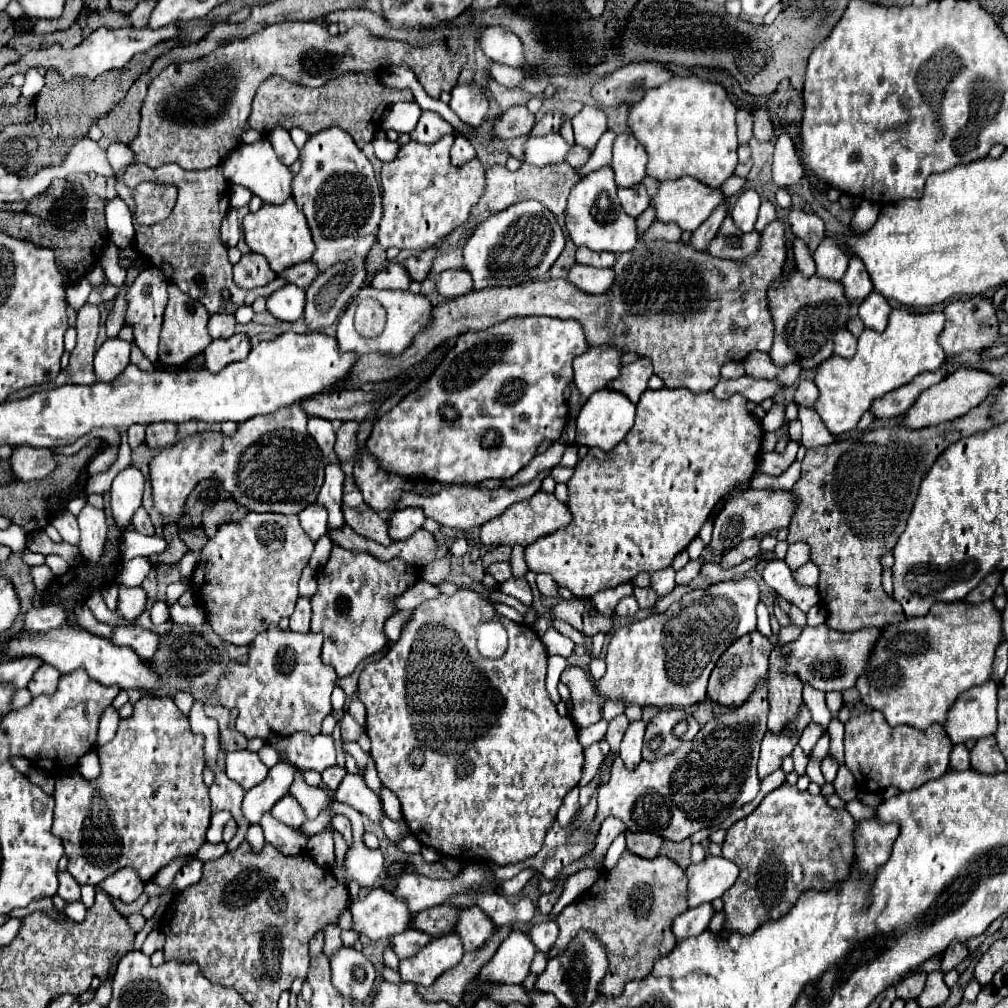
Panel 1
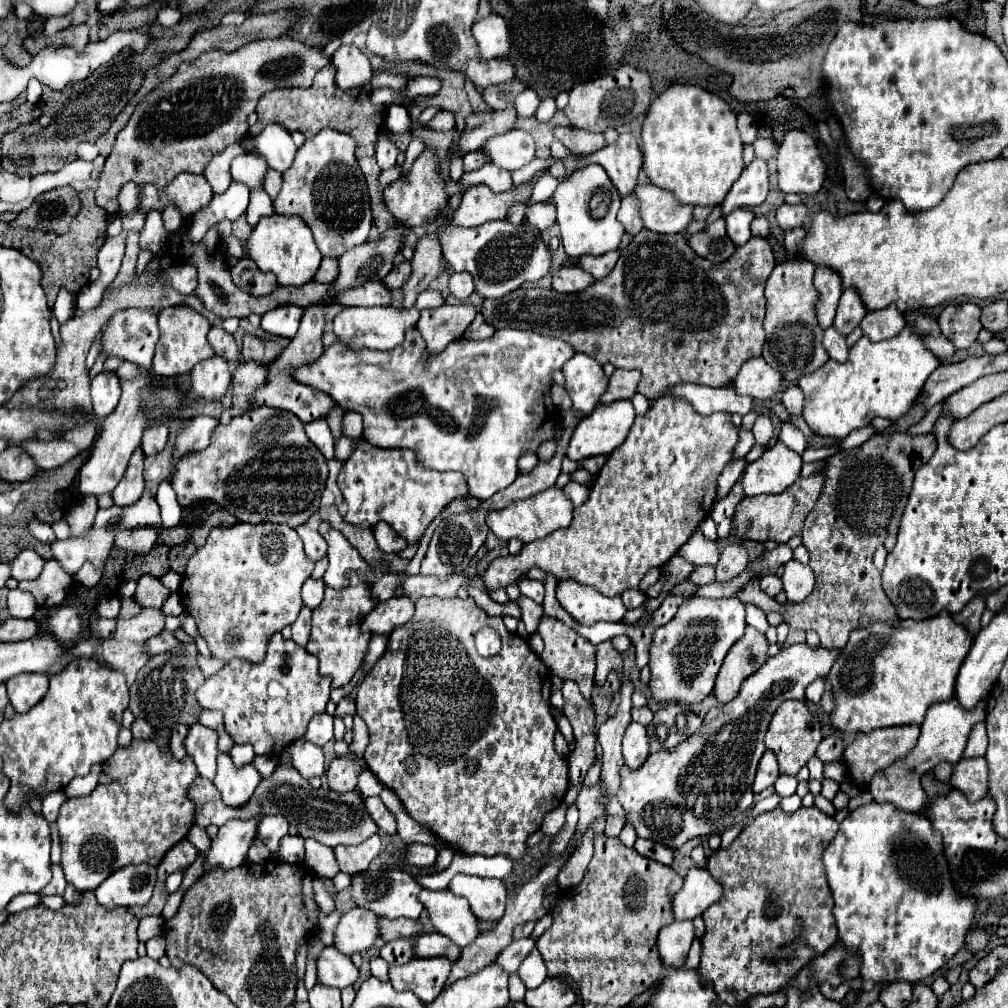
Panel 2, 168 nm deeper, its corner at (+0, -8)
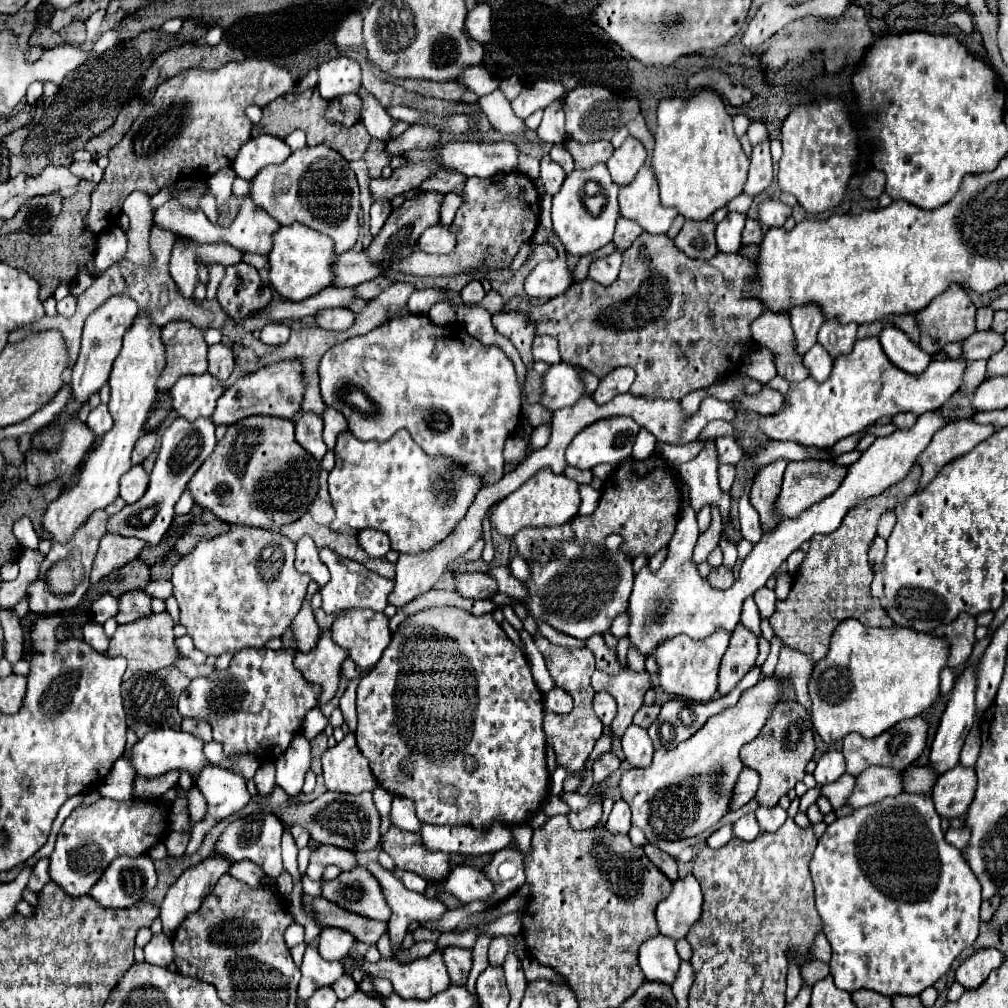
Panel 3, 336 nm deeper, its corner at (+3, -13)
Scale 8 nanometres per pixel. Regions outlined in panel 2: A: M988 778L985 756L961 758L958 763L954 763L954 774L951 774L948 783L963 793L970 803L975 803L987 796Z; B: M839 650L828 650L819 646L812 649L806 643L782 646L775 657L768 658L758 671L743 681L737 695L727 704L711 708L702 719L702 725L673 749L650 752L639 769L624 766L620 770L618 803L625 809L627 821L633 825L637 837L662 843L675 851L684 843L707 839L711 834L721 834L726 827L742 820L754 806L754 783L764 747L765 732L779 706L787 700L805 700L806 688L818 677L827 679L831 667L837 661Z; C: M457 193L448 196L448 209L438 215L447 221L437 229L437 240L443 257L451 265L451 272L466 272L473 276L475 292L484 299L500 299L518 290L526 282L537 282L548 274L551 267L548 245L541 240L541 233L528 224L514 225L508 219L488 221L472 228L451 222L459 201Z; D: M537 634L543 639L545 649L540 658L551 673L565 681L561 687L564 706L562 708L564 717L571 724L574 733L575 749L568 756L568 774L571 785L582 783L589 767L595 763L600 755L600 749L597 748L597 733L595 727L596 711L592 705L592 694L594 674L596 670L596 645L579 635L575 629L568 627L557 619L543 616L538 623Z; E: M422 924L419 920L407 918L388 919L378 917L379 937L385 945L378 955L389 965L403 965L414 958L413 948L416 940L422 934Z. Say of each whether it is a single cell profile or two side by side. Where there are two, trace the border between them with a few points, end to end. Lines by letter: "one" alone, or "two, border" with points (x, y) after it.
A: one
B: one
C: one
D: two, border (565, 681), (568, 679), (572, 680), (577, 685), (582, 696), (591, 704)
E: two, border (418, 935), (413, 934), (410, 937), (394, 938), (386, 942)

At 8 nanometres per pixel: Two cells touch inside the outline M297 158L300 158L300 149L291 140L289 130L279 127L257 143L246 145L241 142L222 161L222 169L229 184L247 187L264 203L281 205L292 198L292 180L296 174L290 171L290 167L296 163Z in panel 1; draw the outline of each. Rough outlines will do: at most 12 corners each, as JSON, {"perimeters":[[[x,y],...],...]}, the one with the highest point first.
{"perimeters":[[[275,128],[265,136],[280,163],[290,168],[300,149],[289,130]],[[266,137],[222,161],[229,184],[264,203],[292,198],[296,174]]]}

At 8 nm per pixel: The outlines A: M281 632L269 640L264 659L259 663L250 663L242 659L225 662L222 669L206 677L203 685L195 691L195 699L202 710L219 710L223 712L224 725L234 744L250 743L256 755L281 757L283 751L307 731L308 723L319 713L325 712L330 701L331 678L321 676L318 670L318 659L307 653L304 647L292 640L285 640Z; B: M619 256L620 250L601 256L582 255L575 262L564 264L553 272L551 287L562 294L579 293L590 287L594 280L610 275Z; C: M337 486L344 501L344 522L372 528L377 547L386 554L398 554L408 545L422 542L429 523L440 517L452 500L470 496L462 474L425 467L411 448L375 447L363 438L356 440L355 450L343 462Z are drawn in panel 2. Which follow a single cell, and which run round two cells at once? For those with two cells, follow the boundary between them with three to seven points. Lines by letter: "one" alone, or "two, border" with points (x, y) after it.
A: one
B: two, border (574, 263), (581, 266), (594, 279)
C: two, border (372, 528), (379, 521), (386, 522), (407, 545)

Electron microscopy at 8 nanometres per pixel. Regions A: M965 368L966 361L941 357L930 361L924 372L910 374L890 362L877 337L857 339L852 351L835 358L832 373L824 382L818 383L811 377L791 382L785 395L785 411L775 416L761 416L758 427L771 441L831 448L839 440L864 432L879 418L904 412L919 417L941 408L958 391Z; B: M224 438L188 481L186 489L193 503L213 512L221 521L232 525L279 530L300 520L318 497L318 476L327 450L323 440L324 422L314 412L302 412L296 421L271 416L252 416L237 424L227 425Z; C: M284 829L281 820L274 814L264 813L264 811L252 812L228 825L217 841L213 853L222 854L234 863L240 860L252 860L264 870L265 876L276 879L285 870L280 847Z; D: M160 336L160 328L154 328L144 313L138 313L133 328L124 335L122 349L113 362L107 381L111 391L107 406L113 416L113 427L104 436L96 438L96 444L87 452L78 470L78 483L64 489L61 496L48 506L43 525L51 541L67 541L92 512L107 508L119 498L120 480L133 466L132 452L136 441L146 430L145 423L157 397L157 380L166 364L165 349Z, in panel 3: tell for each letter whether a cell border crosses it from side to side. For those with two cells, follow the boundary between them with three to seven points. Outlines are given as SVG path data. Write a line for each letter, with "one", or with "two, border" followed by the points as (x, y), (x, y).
A: one
B: two, border (295, 421), (294, 438), (296, 442), (320, 463)
C: one
D: one

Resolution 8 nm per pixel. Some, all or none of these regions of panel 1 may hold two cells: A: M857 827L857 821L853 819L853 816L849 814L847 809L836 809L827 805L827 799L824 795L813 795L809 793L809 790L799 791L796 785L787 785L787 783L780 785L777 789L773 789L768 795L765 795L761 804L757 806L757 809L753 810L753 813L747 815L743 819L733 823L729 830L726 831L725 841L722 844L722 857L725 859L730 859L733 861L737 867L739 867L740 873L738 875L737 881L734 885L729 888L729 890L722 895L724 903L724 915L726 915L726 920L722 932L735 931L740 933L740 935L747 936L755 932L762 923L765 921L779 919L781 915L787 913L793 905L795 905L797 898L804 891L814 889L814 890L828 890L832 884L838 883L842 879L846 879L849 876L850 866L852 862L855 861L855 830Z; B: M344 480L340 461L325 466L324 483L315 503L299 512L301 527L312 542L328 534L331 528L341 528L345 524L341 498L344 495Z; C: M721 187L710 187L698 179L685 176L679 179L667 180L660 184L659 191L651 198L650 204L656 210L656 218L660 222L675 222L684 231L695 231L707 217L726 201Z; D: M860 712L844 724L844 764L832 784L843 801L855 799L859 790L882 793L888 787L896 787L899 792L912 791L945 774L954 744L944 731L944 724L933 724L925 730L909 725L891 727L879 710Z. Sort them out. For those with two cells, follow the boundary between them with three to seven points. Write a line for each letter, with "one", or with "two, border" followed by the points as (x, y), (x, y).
A: one
B: two, border (315, 502), (318, 502), (327, 512), (326, 524), (328, 529)
C: one
D: two, border (844, 764), (852, 775), (858, 790)

